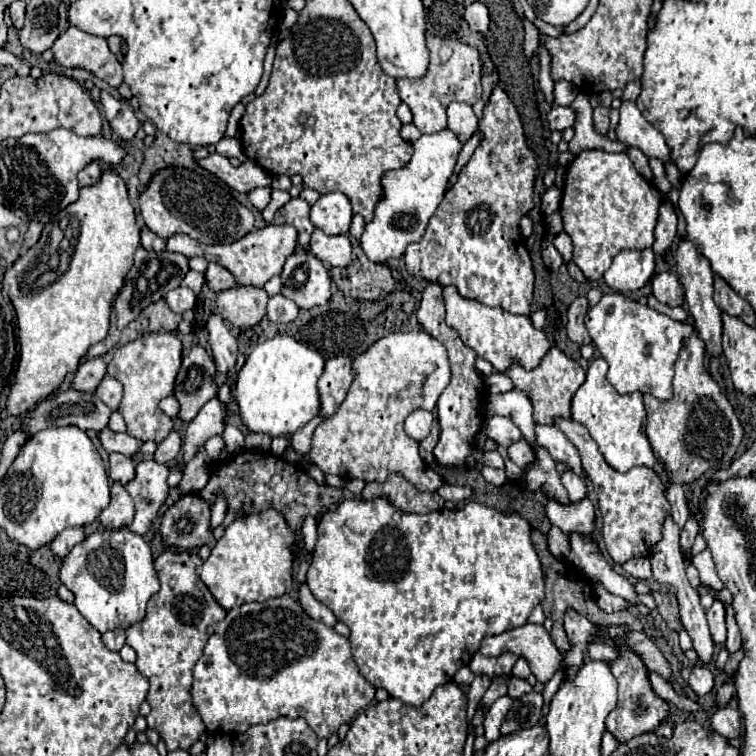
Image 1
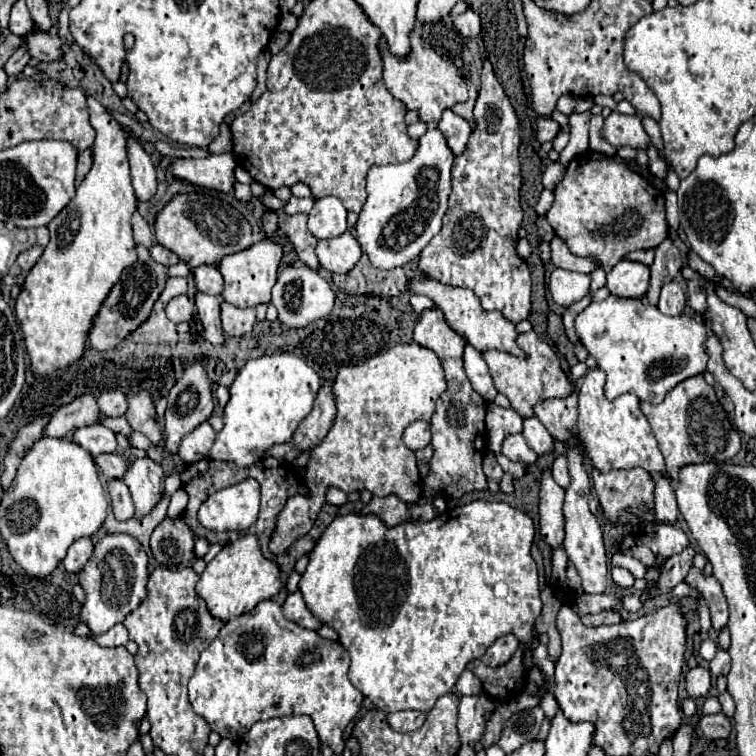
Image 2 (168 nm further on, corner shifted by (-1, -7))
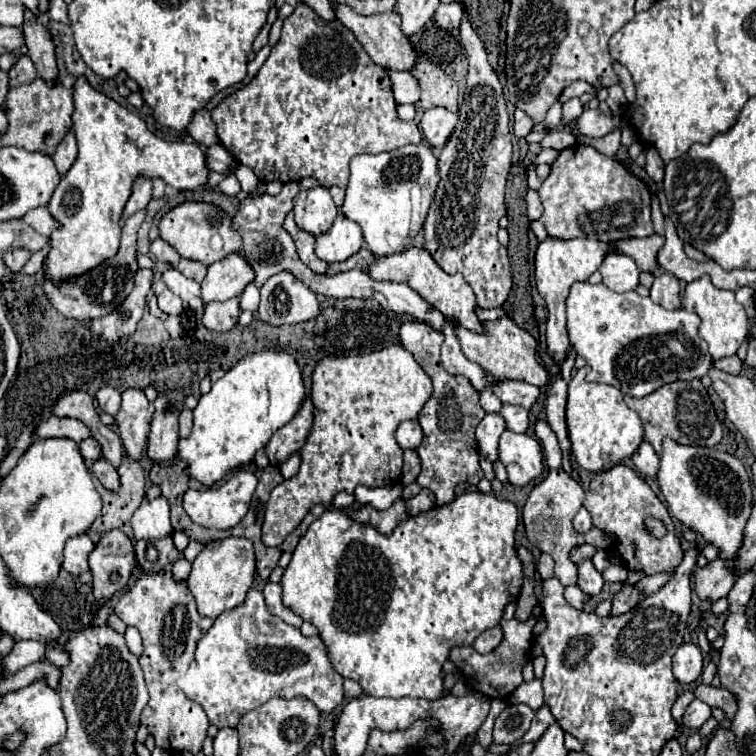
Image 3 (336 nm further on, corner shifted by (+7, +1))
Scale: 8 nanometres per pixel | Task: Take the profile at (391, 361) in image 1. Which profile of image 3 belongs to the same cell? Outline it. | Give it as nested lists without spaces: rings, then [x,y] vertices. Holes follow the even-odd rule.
[[[391,345],[381,351],[369,355],[351,355],[351,357],[325,357],[315,365],[311,385],[311,401],[313,401],[313,427],[299,451],[301,467],[299,473],[271,491],[265,509],[263,533],[261,539],[269,547],[279,547],[283,539],[303,521],[309,509],[317,503],[329,507],[333,497],[339,491],[353,493],[357,485],[367,487],[385,487],[397,485],[403,467],[403,449],[395,441],[395,431],[399,423],[407,419],[417,419],[421,407],[431,397],[433,385],[415,357],[403,345]]]

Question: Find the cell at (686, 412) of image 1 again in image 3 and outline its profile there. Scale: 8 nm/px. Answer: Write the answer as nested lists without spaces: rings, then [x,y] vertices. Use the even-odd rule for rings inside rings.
[[[699,379],[675,381],[669,385],[663,385],[661,389],[653,391],[651,395],[645,395],[641,399],[627,395],[625,403],[633,411],[639,413],[643,427],[645,427],[645,439],[653,445],[653,449],[657,453],[661,453],[661,441],[665,437],[671,437],[673,441],[683,443],[683,445],[699,445],[699,447],[713,447],[723,437],[721,423],[713,411],[707,389],[701,385]]]

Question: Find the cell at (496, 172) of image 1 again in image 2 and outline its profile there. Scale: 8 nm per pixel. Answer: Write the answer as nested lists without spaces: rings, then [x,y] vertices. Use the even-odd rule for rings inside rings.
[[[483,63],[481,91],[475,103],[475,131],[469,137],[467,149],[455,157],[451,179],[453,189],[449,195],[449,209],[443,217],[443,229],[435,235],[419,255],[419,271],[435,281],[465,287],[475,291],[485,311],[501,311],[511,323],[521,323],[529,317],[531,309],[531,273],[527,263],[517,255],[517,231],[521,229],[521,163],[519,163],[519,121],[505,95],[501,83],[493,75],[491,63]]]

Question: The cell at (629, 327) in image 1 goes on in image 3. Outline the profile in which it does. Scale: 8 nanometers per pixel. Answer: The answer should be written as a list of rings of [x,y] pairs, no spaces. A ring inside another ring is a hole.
[[[589,281],[573,283],[565,303],[567,303],[569,339],[575,353],[583,357],[591,367],[589,381],[613,385],[631,397],[643,397],[663,387],[663,383],[673,383],[679,379],[683,381],[701,379],[713,367],[713,359],[707,351],[707,343],[697,335],[701,319],[695,313],[689,313],[685,309],[667,311],[661,305],[653,303],[649,297],[641,297],[637,291],[615,293],[603,283],[591,285]]]

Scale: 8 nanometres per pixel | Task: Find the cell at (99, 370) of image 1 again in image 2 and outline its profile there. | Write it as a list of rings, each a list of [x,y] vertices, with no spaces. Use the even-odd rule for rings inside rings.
[[[83,393],[81,397],[71,401],[67,407],[59,407],[59,411],[55,411],[43,435],[69,437],[79,427],[95,425],[97,417],[99,417],[99,407],[97,407],[95,395]]]

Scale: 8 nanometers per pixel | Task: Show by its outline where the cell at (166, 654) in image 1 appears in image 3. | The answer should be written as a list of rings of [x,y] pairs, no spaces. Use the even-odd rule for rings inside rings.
[[[169,571],[147,573],[141,579],[137,579],[129,593],[121,595],[119,603],[115,605],[115,615],[123,623],[137,627],[145,645],[139,663],[145,673],[149,703],[141,713],[141,723],[147,725],[149,735],[165,751],[191,751],[193,755],[197,755],[207,737],[209,719],[203,707],[187,699],[175,681],[181,673],[187,671],[189,663],[193,661],[197,641],[203,637],[203,633],[209,631],[213,621],[197,613],[195,599],[189,593],[187,583],[175,581]]]

